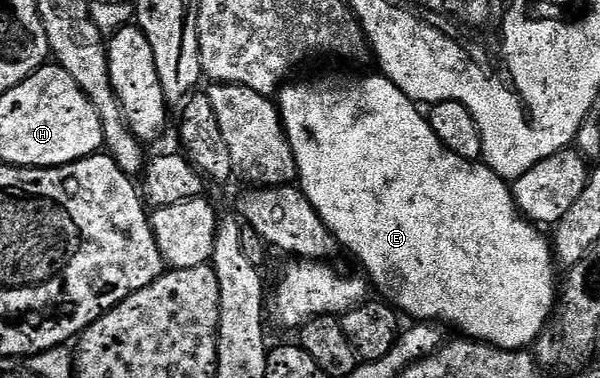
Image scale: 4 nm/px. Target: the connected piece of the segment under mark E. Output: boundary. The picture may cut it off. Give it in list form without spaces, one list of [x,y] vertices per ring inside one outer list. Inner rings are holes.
[[[378,75],[379,77],[363,77],[360,81],[355,81],[352,85],[291,85],[288,84],[286,88],[280,92],[277,97],[277,104],[279,106],[279,112],[283,114],[284,124],[286,125],[288,132],[292,134],[292,142],[296,146],[296,157],[299,160],[299,176],[298,180],[301,182],[301,189],[307,194],[307,197],[312,201],[314,207],[318,210],[320,215],[323,217],[328,228],[334,233],[335,237],[338,238],[338,242],[342,245],[348,245],[357,256],[363,260],[364,265],[375,275],[375,281],[388,293],[386,296],[390,298],[392,302],[404,314],[408,313],[409,316],[415,317],[411,319],[418,319],[423,323],[444,323],[443,321],[452,321],[457,328],[460,329],[460,334],[466,335],[468,338],[476,341],[481,341],[489,345],[495,345],[498,349],[514,349],[516,351],[526,350],[531,347],[531,344],[539,337],[539,332],[548,328],[549,322],[552,320],[553,314],[557,309],[557,293],[555,297],[555,261],[557,265],[557,257],[553,252],[553,245],[550,240],[547,241],[543,238],[544,230],[540,228],[538,224],[532,223],[524,214],[521,212],[520,206],[517,204],[517,198],[513,192],[512,186],[508,184],[504,178],[500,177],[490,165],[486,163],[480,163],[478,160],[467,160],[459,155],[454,150],[450,149],[449,146],[443,142],[431,126],[430,120],[425,116],[425,113],[419,109],[420,106],[416,102],[412,101],[411,98],[404,95],[401,87],[395,85],[395,82],[386,75]]]

